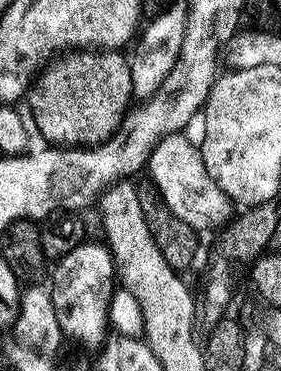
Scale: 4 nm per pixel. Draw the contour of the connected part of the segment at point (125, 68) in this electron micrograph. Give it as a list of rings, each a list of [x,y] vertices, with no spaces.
[[[77,48],[50,61],[27,95],[27,103],[33,109],[33,120],[37,124],[35,130],[53,146],[60,148],[94,148],[110,143],[117,129],[120,131],[126,125],[127,115],[135,102],[133,68],[130,59],[125,59],[122,54],[106,48]]]

